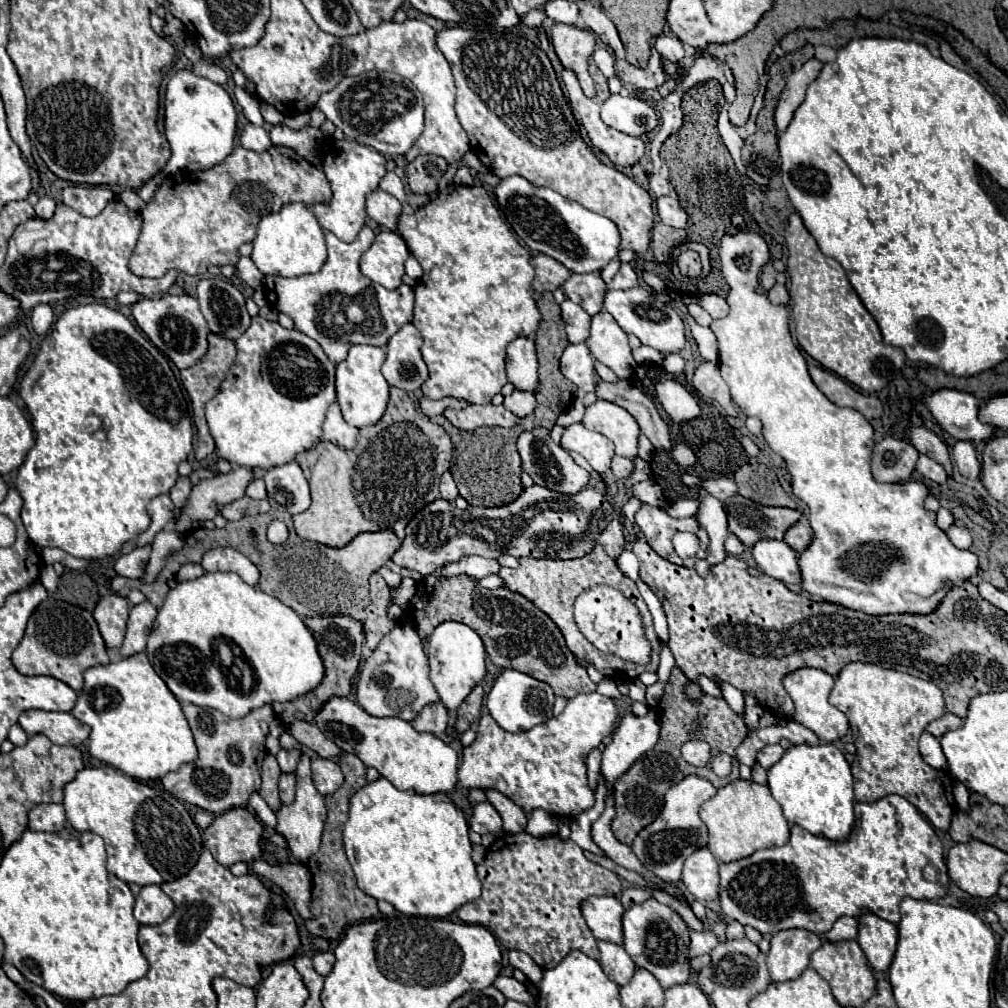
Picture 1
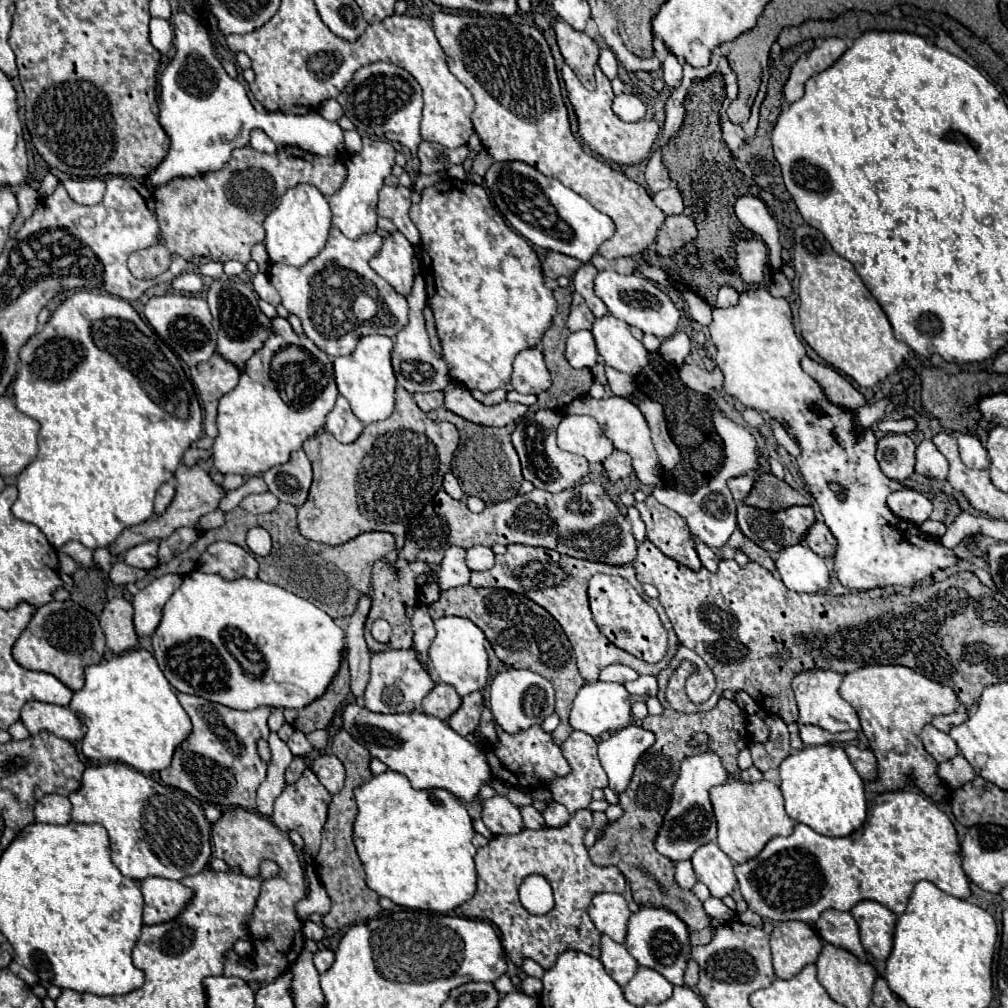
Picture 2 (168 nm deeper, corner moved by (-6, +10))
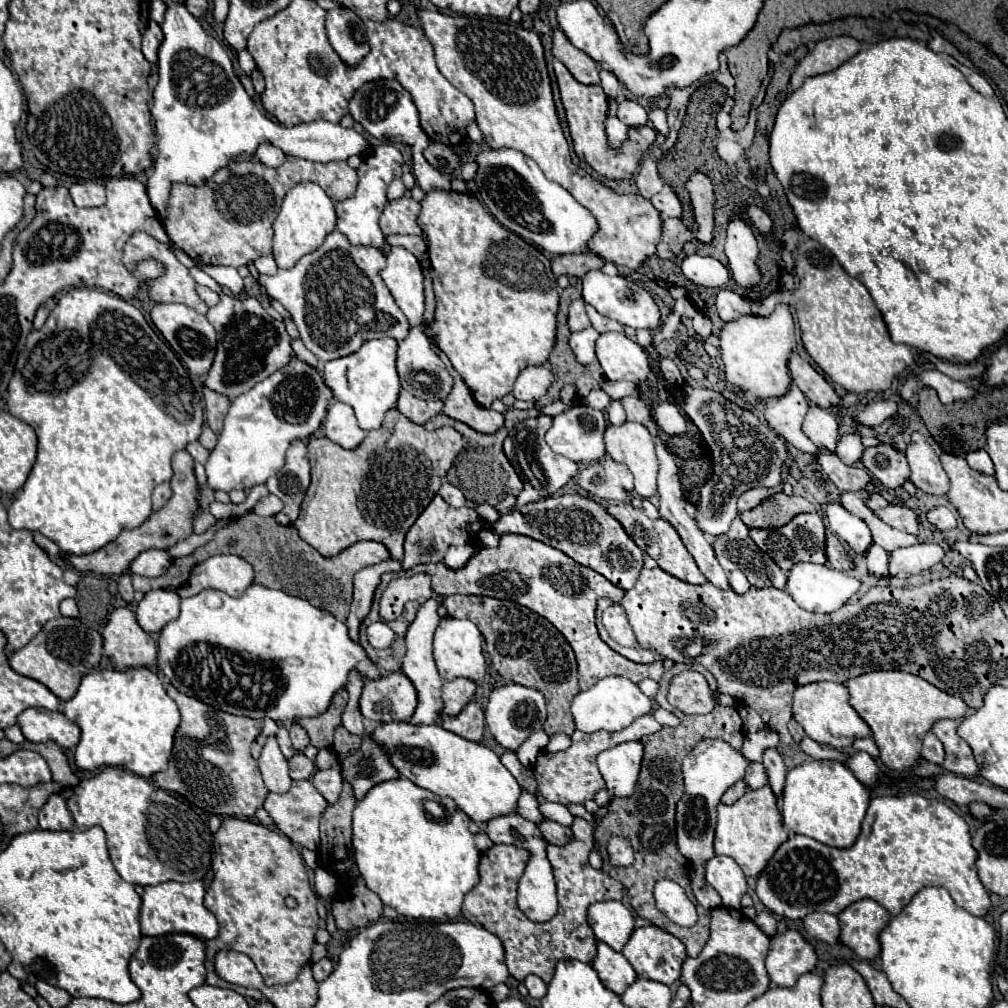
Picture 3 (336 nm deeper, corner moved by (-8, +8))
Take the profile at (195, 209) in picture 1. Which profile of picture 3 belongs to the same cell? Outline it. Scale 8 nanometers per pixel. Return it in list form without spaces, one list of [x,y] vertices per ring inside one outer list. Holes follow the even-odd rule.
[[[287,156],[279,168],[267,168],[259,160],[235,160],[213,174],[203,186],[173,184],[167,204],[167,236],[197,264],[245,266],[247,262],[271,254],[273,220],[283,196],[299,182],[319,184],[333,202],[355,194],[357,172],[347,162],[309,162]]]

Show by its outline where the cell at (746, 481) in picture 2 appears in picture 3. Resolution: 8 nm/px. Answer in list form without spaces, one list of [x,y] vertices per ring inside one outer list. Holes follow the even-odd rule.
[[[753,488],[753,490],[747,490],[747,492],[741,494],[739,500],[737,500],[737,510],[739,510],[739,514],[745,512],[745,510],[751,510],[751,508],[755,508],[755,506],[759,506],[763,500],[771,498],[771,494],[775,494],[775,492],[779,492],[779,488]]]

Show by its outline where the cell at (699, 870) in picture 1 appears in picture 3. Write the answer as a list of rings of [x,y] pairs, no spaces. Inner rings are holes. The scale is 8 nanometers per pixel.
[[[713,856],[707,864],[707,882],[723,898],[723,906],[741,908],[741,896],[747,890],[747,878],[739,864],[729,856]]]

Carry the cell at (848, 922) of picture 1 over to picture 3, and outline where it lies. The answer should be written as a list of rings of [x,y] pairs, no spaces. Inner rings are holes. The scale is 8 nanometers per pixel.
[[[815,912],[815,914],[807,914],[807,918],[803,918],[803,926],[807,930],[809,936],[829,942],[829,944],[837,944],[839,940],[839,920],[833,914],[827,912]]]

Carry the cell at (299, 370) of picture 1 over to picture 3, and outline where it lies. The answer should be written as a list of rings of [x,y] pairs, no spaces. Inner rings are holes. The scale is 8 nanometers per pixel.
[[[293,358],[285,368],[271,374],[267,380],[259,382],[257,386],[253,386],[249,392],[237,396],[225,418],[225,426],[219,434],[217,446],[211,450],[209,460],[205,464],[207,484],[211,486],[211,490],[223,490],[223,492],[249,490],[251,486],[265,484],[267,478],[275,476],[283,468],[285,450],[289,448],[289,444],[293,440],[309,438],[321,426],[321,422],[327,414],[327,402],[331,398],[333,398],[333,394],[325,386],[321,374],[299,358]]]

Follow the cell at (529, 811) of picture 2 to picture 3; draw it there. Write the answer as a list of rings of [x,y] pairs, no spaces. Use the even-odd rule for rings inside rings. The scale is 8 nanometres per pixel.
[[[545,820],[539,824],[543,836],[547,842],[555,844],[555,846],[565,846],[567,842],[571,842],[573,834],[571,834],[571,828],[569,826],[561,826],[557,822],[551,822],[551,820]]]

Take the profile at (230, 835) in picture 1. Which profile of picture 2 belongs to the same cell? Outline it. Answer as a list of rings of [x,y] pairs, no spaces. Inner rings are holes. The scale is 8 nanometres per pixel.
[[[231,808],[225,810],[223,816],[212,825],[213,856],[223,858],[229,866],[239,866],[243,874],[257,878],[259,866],[263,860],[273,860],[279,866],[279,874],[271,880],[263,880],[261,884],[261,896],[257,900],[257,908],[253,912],[253,918],[249,920],[249,932],[253,938],[255,952],[251,960],[257,964],[255,970],[245,968],[233,950],[227,954],[225,960],[225,976],[237,976],[247,982],[271,982],[275,980],[283,970],[291,968],[295,958],[303,950],[303,932],[301,932],[301,920],[295,914],[295,904],[305,898],[305,878],[303,868],[299,862],[299,856],[293,848],[293,842],[289,836],[279,830],[269,818],[249,812],[245,808]]]

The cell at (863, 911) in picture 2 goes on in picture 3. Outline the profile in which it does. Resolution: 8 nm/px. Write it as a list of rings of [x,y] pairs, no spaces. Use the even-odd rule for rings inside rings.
[[[871,898],[847,906],[839,916],[839,942],[849,946],[859,958],[875,960],[881,952],[879,932],[889,924],[889,912]]]

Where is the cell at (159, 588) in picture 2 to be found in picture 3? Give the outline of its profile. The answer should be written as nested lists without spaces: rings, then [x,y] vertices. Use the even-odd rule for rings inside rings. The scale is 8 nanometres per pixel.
[[[151,590],[145,598],[137,604],[137,622],[139,626],[149,632],[161,632],[163,626],[179,616],[179,596],[175,592],[165,590]]]

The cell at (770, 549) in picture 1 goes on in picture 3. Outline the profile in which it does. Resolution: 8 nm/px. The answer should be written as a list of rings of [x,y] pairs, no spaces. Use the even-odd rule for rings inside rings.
[[[795,564],[793,570],[787,574],[787,588],[785,592],[805,610],[817,612],[817,614],[831,614],[839,610],[847,600],[861,588],[861,582],[847,576],[845,572],[839,572],[831,566],[823,564]]]

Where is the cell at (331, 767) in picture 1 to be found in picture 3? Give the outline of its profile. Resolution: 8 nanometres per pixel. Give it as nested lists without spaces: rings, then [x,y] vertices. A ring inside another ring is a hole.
[[[329,768],[329,770],[323,770],[323,772],[315,772],[311,782],[329,804],[335,804],[339,800],[339,794],[341,794],[341,788],[343,788],[339,768]]]

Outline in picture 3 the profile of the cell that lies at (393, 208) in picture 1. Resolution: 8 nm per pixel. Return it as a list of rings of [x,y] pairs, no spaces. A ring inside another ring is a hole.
[[[403,196],[399,200],[387,202],[383,214],[381,214],[381,230],[383,234],[421,234],[421,228],[417,224],[417,216],[421,212],[421,204],[415,202],[409,196]]]

